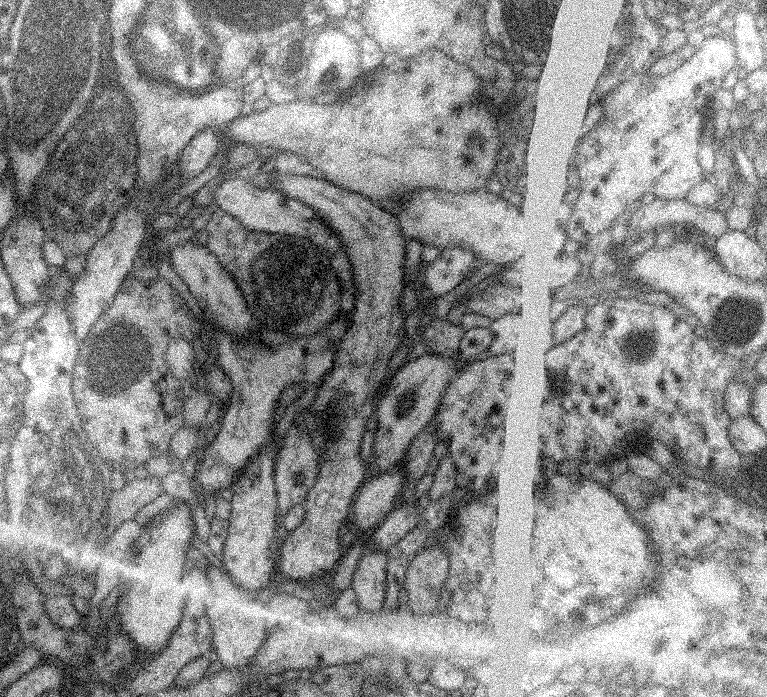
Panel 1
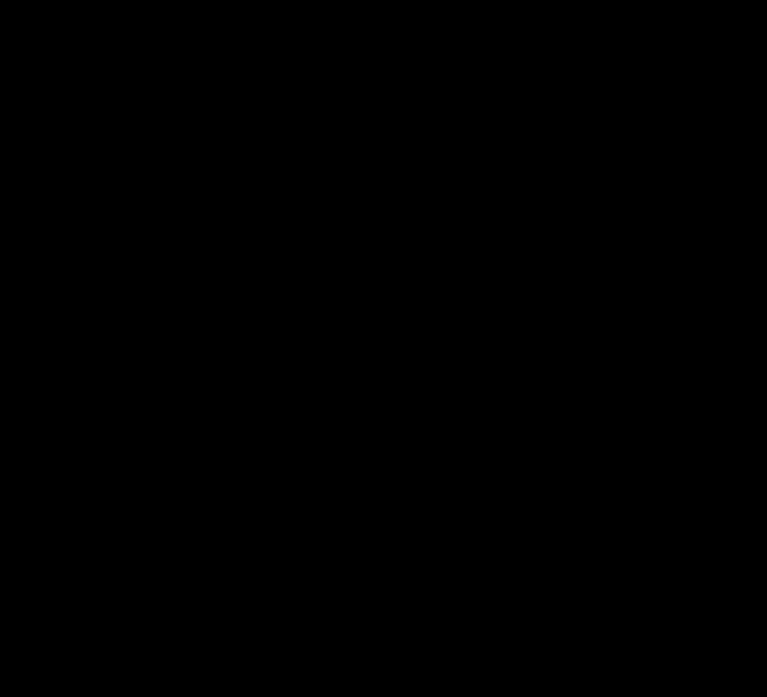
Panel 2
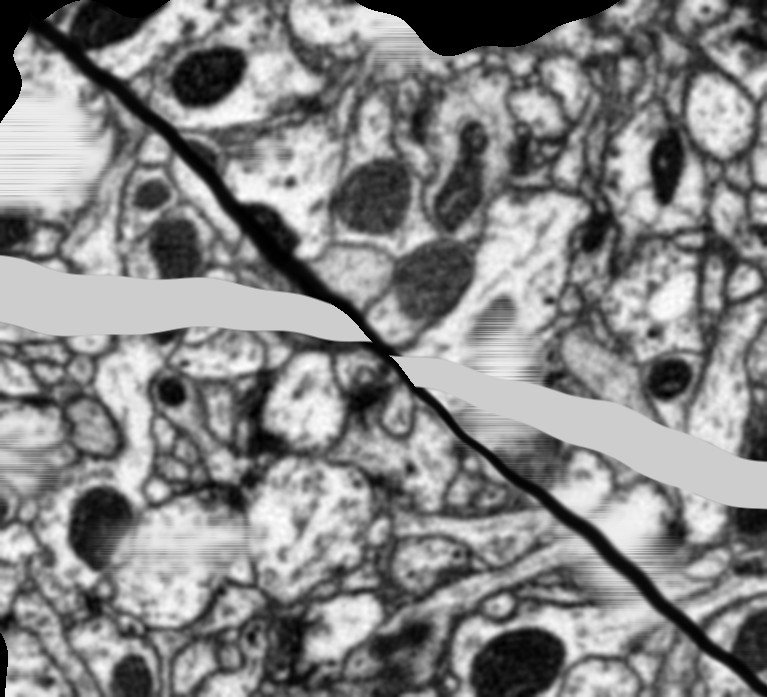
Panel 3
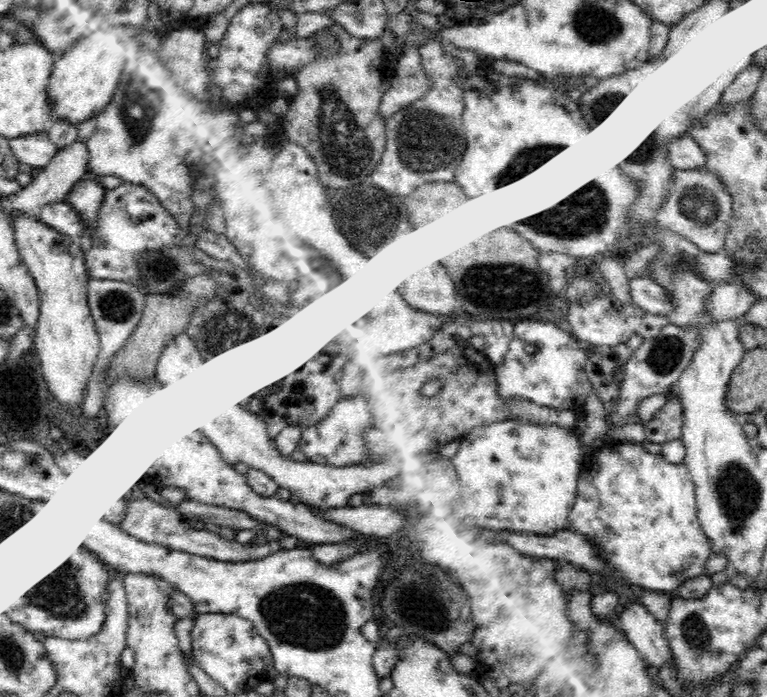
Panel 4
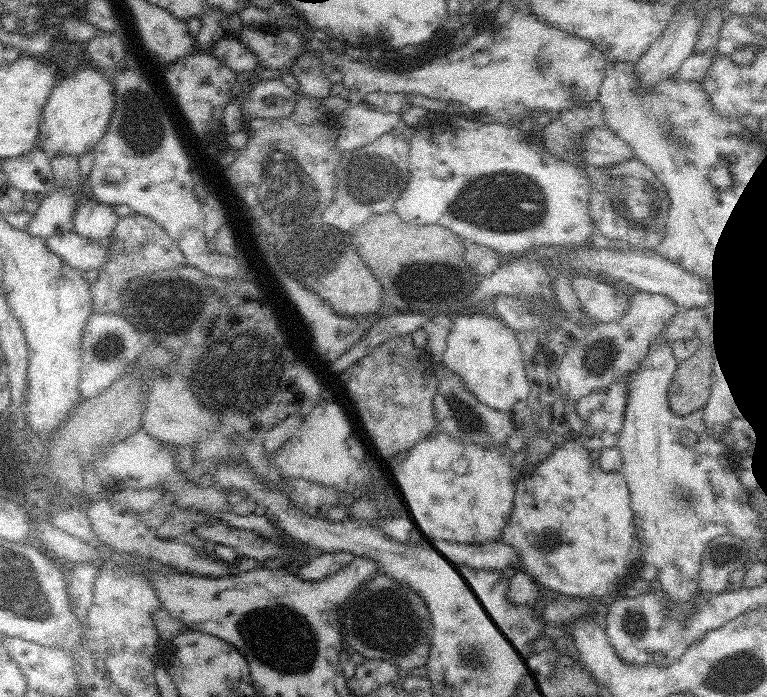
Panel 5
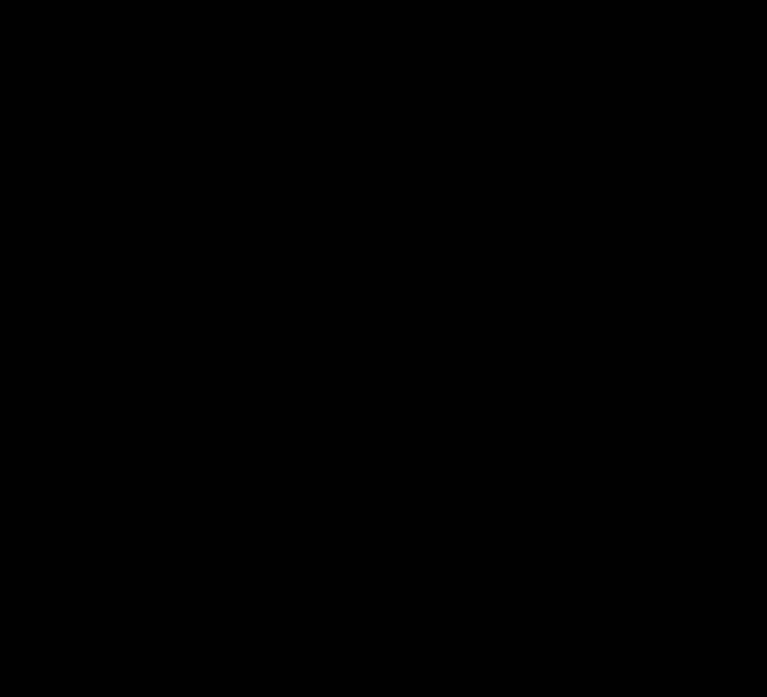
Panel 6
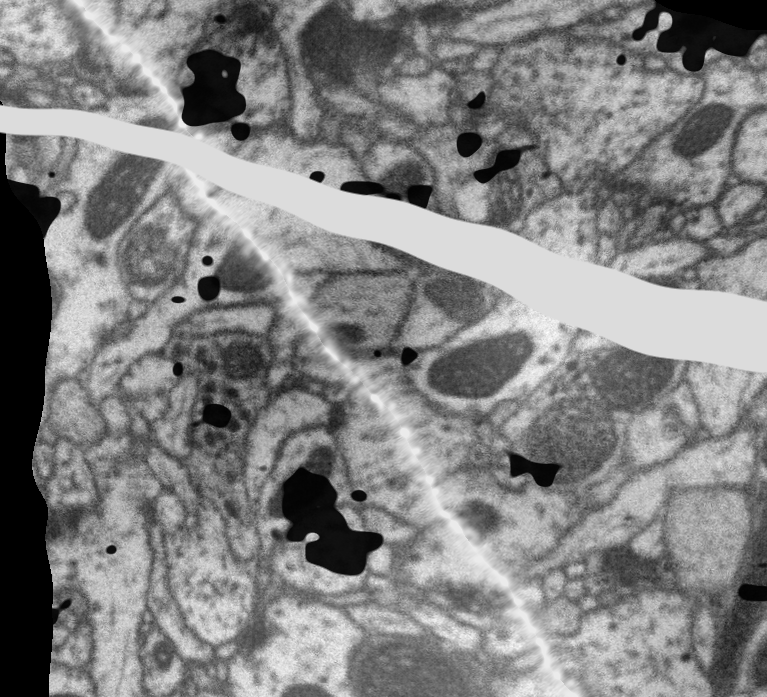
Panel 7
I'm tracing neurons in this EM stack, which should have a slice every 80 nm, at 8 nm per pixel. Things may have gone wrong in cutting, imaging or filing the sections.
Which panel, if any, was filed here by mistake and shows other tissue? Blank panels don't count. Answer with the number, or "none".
1

